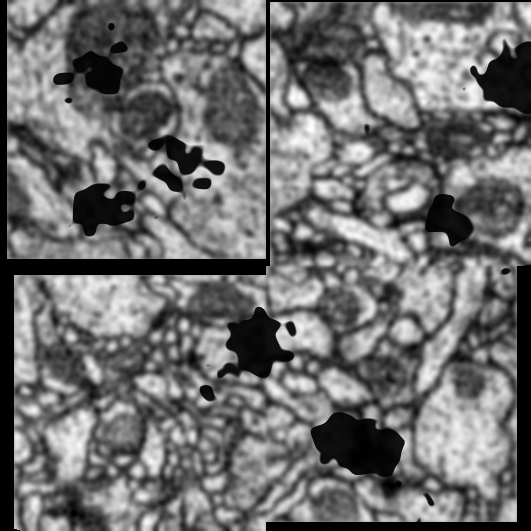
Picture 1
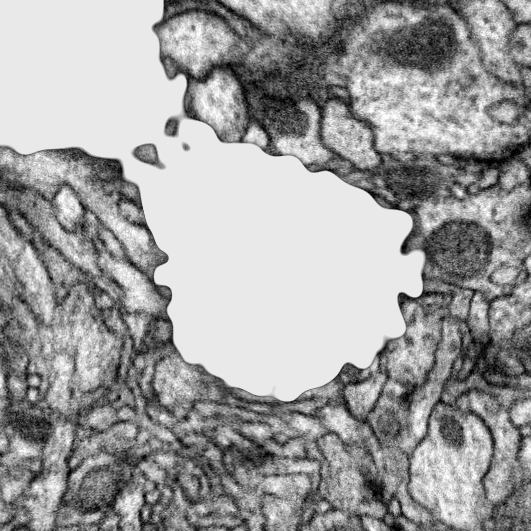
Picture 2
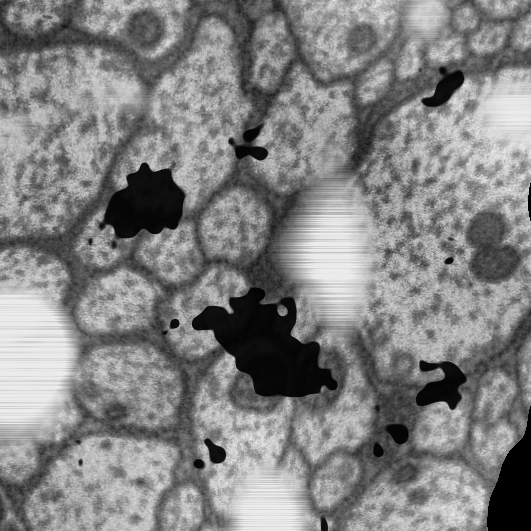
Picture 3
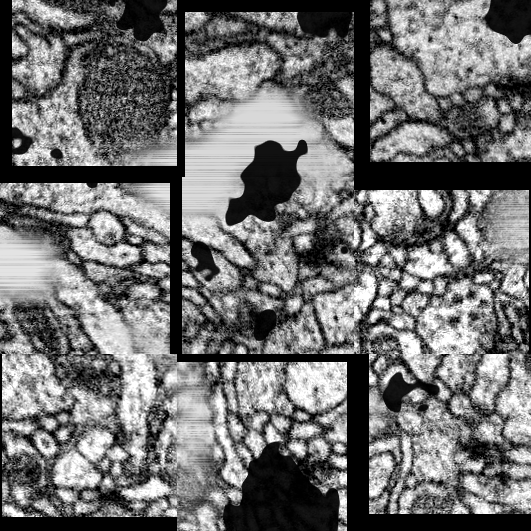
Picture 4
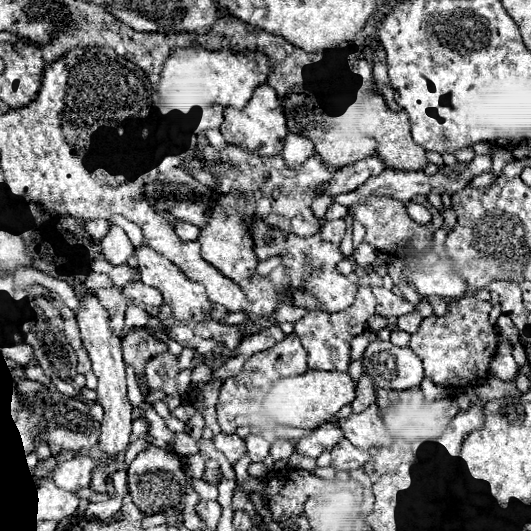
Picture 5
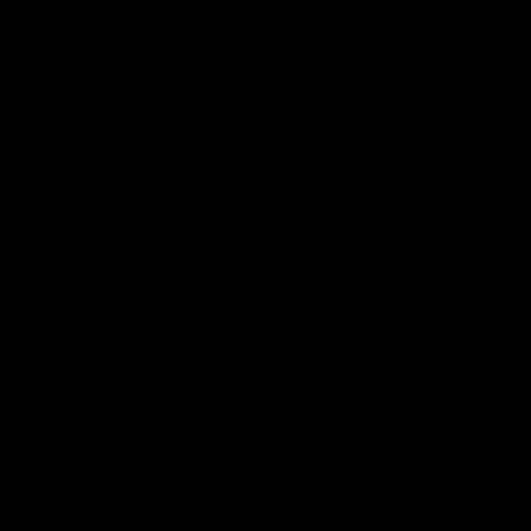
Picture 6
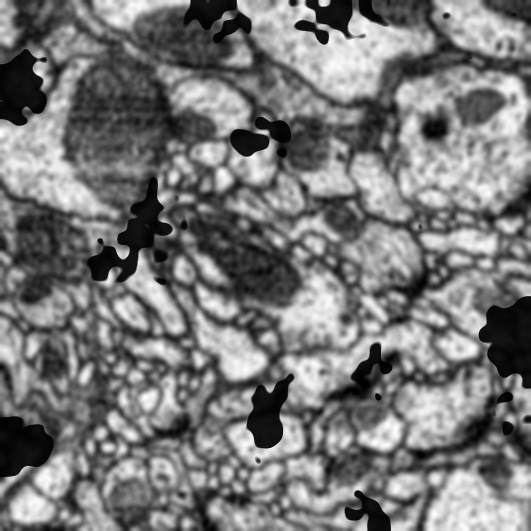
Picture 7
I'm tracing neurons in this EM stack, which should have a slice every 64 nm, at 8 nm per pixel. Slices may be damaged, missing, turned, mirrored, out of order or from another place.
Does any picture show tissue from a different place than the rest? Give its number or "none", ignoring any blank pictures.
3

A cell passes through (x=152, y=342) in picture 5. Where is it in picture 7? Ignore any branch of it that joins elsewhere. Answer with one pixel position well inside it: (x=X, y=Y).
(x=121, y=370)

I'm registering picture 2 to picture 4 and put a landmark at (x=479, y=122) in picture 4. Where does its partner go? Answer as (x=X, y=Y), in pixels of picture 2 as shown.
(x=425, y=184)

